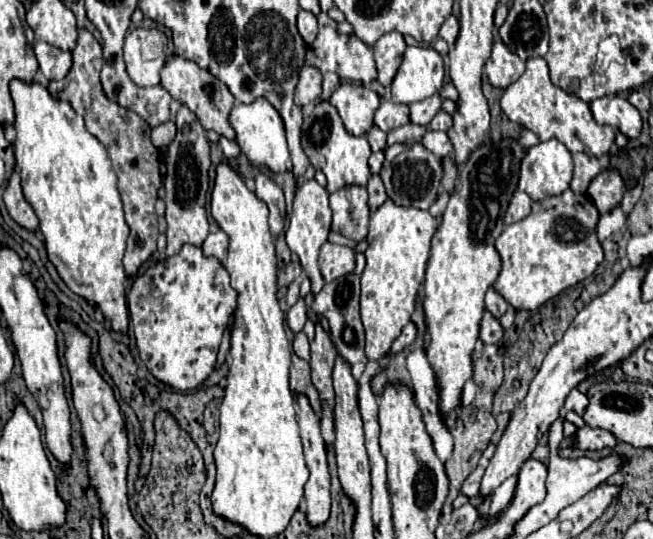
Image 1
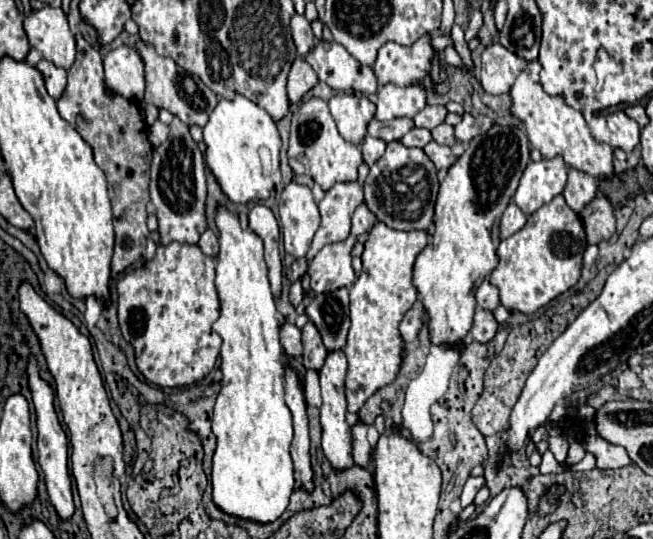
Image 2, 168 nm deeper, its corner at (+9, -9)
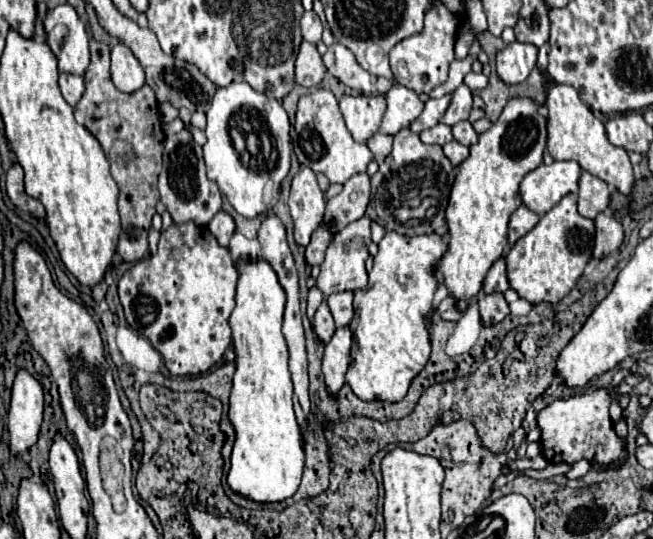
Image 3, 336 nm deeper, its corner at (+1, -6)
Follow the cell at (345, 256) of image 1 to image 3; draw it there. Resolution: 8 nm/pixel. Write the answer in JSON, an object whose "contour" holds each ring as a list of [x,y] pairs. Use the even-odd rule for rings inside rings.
{"contour":[[[362,217],[342,229],[334,241],[326,249],[326,259],[320,265],[320,275],[316,279],[316,287],[328,297],[338,291],[356,291],[368,283],[366,275],[366,259],[368,259],[368,245],[370,245],[370,217]]]}

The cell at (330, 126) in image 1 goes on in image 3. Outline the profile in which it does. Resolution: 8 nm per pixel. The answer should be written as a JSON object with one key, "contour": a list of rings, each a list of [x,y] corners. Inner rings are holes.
{"contour":[[[314,89],[300,97],[294,129],[298,137],[294,137],[292,143],[300,165],[310,167],[314,173],[324,173],[330,183],[344,185],[352,175],[364,173],[368,163],[374,159],[366,143],[356,143],[352,139],[338,109],[338,99],[330,89]]]}

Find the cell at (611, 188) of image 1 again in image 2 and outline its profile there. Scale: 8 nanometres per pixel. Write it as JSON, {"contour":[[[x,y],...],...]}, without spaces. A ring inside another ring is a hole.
{"contour":[[[598,194],[582,212],[580,212],[588,244],[600,244],[610,240],[616,232],[616,220],[608,198]]]}

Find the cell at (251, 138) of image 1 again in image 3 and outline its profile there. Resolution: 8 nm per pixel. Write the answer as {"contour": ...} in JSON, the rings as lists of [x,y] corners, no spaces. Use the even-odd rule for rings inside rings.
{"contour":[[[230,83],[228,87],[220,87],[212,99],[212,107],[206,113],[208,127],[206,127],[206,145],[204,145],[204,161],[208,179],[212,179],[222,195],[228,197],[232,207],[252,219],[258,215],[266,215],[270,211],[280,193],[280,183],[288,175],[291,167],[292,141],[290,137],[291,123],[288,121],[282,103],[270,99],[262,93],[256,93],[248,83]],[[234,129],[240,129],[244,139],[244,147],[236,147]],[[246,131],[256,135],[258,151],[252,155],[246,149]]]}

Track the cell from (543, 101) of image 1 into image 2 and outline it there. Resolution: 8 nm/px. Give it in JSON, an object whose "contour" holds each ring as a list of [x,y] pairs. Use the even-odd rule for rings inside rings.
{"contour":[[[534,60],[524,68],[524,72],[516,78],[510,94],[512,94],[512,114],[516,114],[524,124],[530,138],[532,148],[538,148],[544,158],[562,156],[570,168],[576,168],[584,174],[596,178],[612,178],[614,176],[614,150],[608,144],[600,144],[592,138],[590,128],[582,116],[582,112],[570,108],[562,96],[548,96],[538,80],[540,62]]]}

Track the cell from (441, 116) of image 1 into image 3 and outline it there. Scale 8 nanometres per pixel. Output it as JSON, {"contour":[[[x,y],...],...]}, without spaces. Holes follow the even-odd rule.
{"contour":[[[460,121],[460,123],[456,123],[456,125],[452,127],[452,135],[454,135],[454,139],[456,139],[458,143],[462,143],[464,147],[470,147],[470,145],[474,145],[474,143],[478,141],[478,133],[472,129],[470,121]]]}

